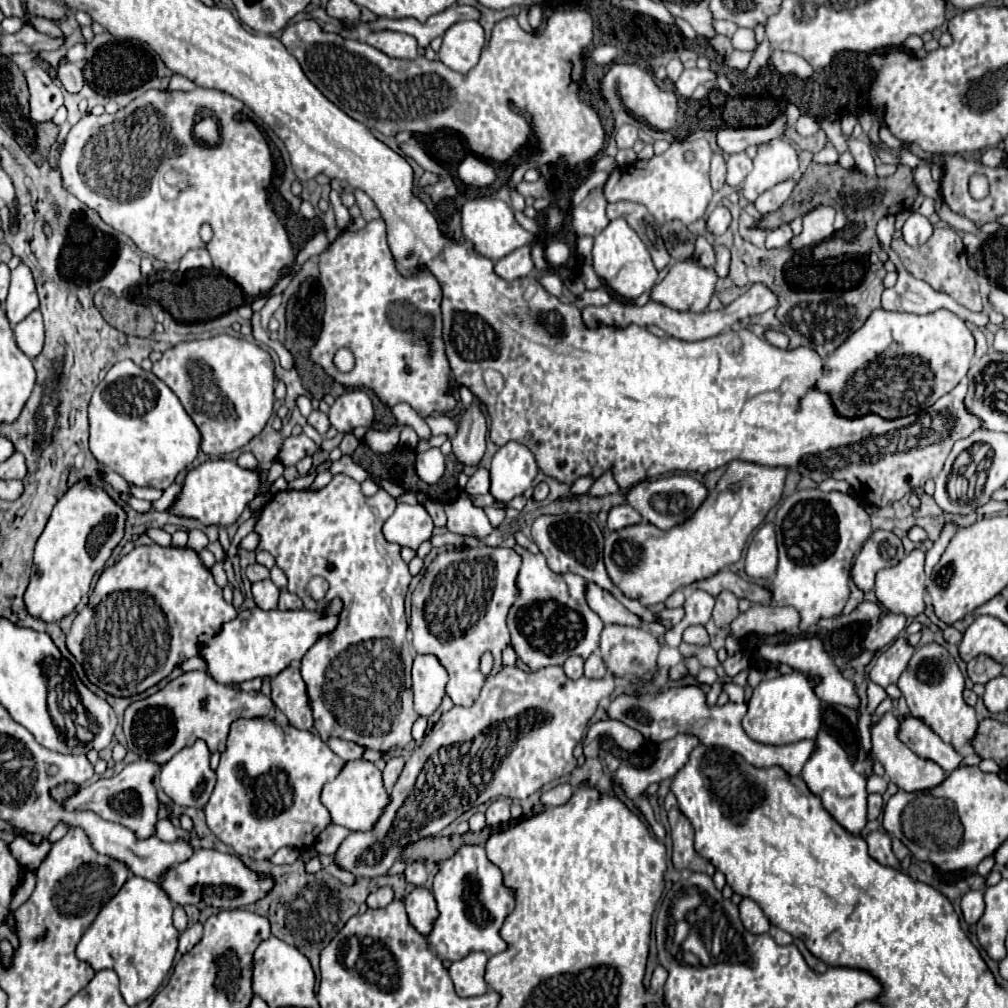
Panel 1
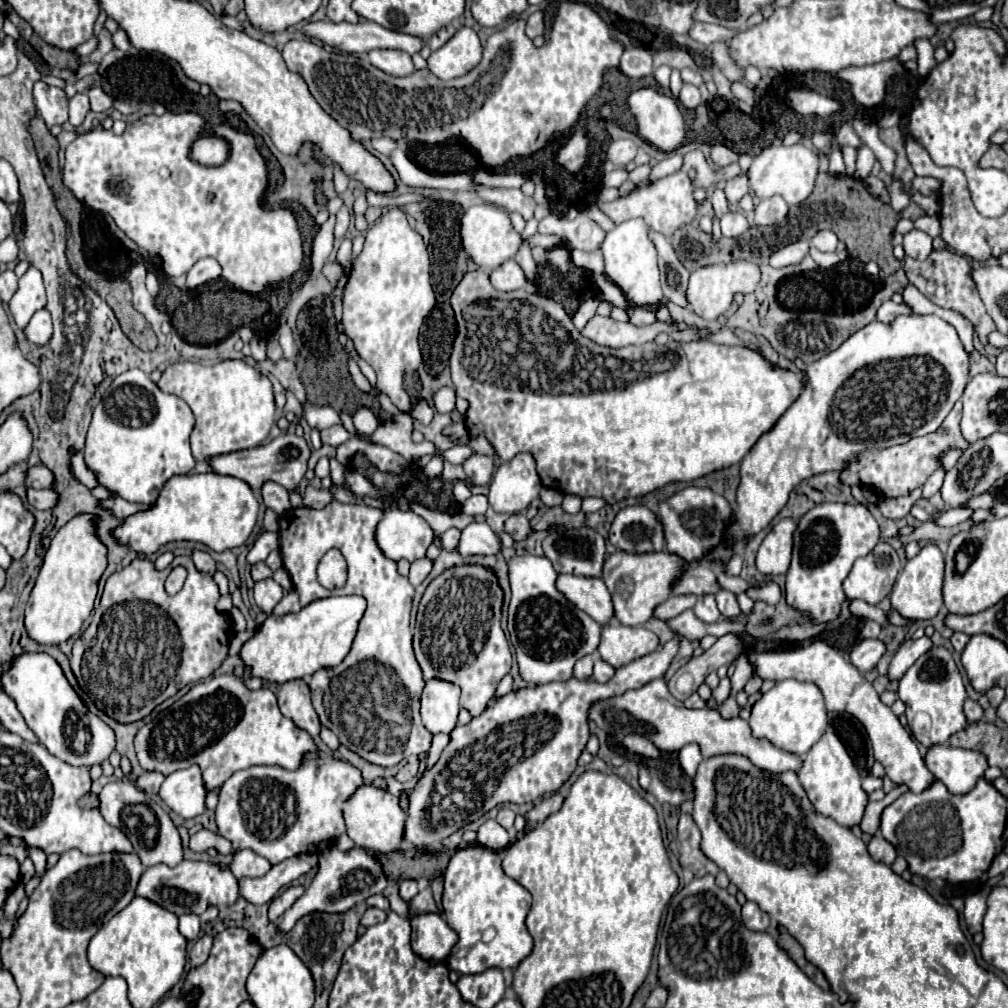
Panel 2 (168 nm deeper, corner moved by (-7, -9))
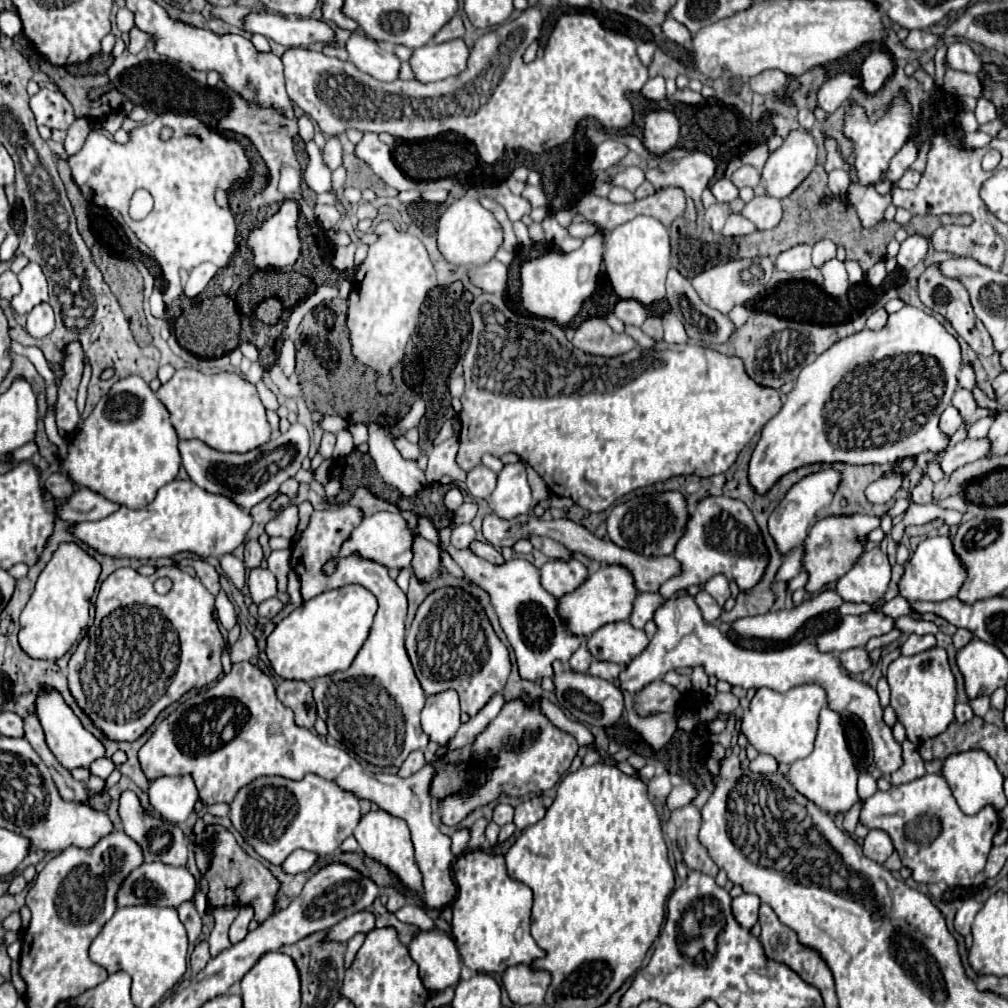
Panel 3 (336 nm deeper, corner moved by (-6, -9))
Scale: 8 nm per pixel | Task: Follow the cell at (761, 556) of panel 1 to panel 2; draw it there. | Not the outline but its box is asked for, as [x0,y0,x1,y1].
[756,518,796,576]

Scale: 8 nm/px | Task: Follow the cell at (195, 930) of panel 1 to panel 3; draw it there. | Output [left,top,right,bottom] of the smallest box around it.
[191,942,211,974]

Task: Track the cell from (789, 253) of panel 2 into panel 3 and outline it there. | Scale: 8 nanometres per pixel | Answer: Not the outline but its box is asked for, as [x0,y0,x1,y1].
[775,244,811,272]

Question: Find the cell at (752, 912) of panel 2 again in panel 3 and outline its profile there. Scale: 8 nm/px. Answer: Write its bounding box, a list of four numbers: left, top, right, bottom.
[731,894,759,928]

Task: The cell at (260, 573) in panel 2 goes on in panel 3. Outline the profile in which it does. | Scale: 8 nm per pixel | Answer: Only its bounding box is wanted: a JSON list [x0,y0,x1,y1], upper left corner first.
[245,538,263,568]

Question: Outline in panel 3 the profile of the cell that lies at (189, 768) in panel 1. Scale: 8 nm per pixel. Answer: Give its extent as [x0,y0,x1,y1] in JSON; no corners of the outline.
[149,774,197,824]

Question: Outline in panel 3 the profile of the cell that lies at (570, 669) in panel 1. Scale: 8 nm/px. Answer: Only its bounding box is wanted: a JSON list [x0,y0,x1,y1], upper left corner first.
[569,644,593,672]

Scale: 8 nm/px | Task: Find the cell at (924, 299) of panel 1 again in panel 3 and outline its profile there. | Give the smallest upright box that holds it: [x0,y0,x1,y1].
[867,308,887,330]

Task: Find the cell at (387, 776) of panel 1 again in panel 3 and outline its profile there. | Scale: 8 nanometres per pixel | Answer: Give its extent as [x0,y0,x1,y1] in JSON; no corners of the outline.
[399,750,427,778]

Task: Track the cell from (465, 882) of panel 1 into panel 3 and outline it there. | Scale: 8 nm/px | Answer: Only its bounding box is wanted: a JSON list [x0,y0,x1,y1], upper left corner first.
[453,850,545,974]

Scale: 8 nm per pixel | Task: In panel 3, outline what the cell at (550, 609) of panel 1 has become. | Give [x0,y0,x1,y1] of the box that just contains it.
[439,528,585,682]

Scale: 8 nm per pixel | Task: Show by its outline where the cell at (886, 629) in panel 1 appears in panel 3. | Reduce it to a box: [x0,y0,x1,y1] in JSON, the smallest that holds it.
[839,648,871,674]

